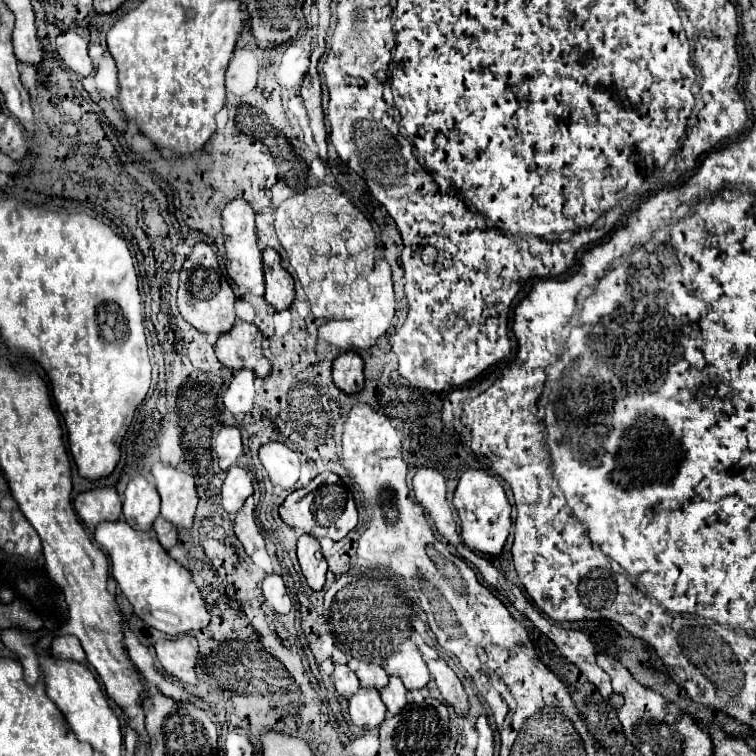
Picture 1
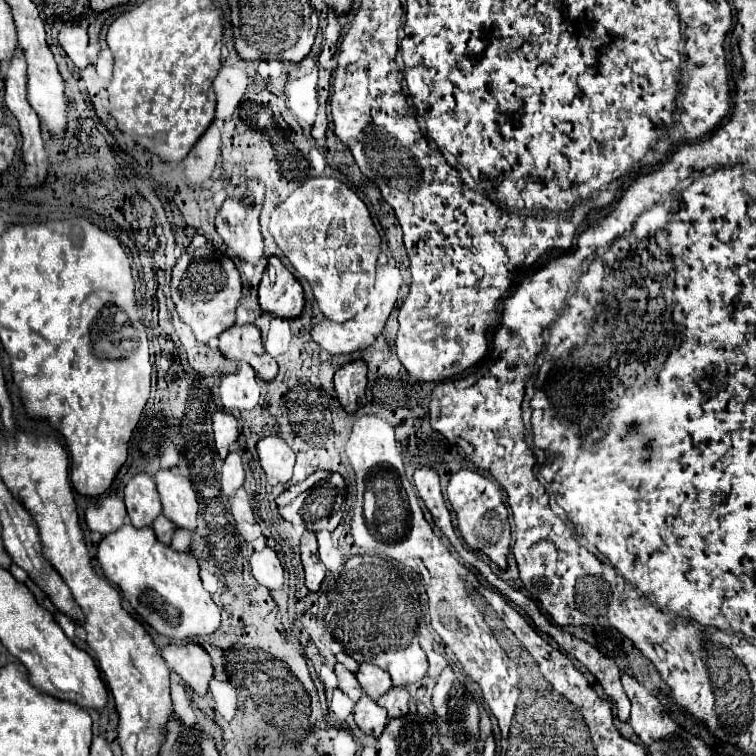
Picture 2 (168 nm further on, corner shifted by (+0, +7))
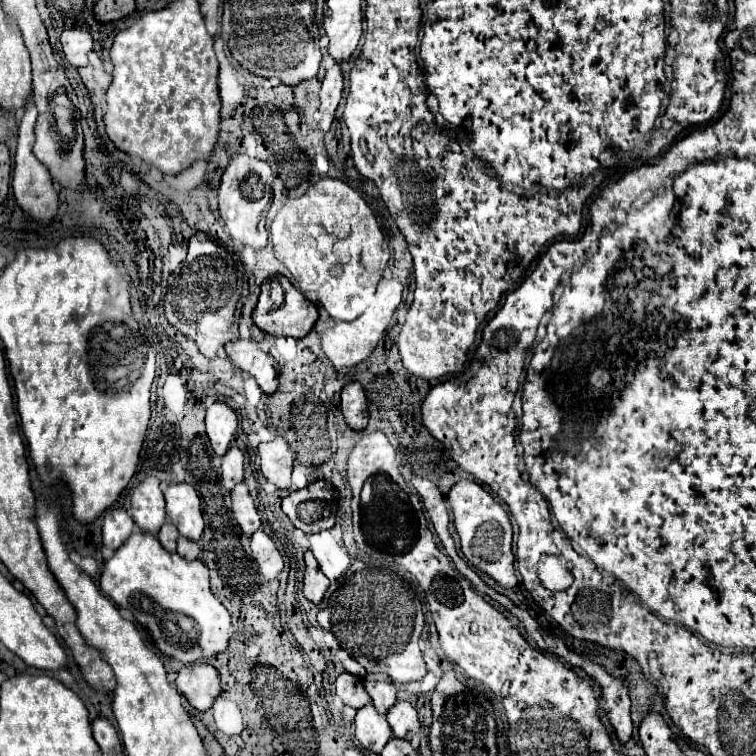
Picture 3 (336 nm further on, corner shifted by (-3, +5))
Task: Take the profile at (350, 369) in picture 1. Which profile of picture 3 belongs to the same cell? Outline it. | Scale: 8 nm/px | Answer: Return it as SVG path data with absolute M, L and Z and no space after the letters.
M352 381L344 385L342 389L342 413L346 419L346 425L352 431L362 431L368 425L368 405L364 397L364 389L358 381Z

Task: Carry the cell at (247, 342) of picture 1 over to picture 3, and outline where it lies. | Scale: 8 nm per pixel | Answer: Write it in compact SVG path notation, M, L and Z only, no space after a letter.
M246 339L226 343L224 349L228 357L234 361L234 365L250 373L266 395L272 395L276 391L278 377L276 377L276 361L272 355L262 353L254 341Z

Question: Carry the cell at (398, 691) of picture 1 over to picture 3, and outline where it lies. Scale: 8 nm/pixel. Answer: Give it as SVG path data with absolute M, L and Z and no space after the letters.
M398 701L388 711L386 719L388 719L388 725L390 725L394 737L398 737L398 739L410 741L416 735L416 731L420 729L420 721L418 721L416 709L410 703L404 703L404 701Z

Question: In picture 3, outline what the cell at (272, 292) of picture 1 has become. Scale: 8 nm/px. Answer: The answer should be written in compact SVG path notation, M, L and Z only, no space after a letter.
M276 277L276 279L268 279L262 283L262 293L252 311L252 319L262 331L266 331L270 335L302 339L312 331L312 327L318 319L318 307L314 303L306 301L306 297L286 277Z

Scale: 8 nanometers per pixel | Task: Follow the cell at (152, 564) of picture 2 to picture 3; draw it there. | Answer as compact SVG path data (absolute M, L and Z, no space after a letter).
M108 509L104 513L104 525L102 525L102 539L104 545L110 549L118 549L126 539L126 543L114 553L114 557L110 561L106 561L102 577L100 577L100 589L106 597L110 597L118 607L124 607L128 611L132 611L136 623L140 623L150 639L152 645L156 647L156 651L160 651L162 655L170 655L174 659L178 659L180 663L196 663L200 659L208 659L216 653L226 651L228 641L230 641L230 633L232 633L232 623L230 623L230 613L226 611L226 607L212 595L210 591L210 577L208 577L208 569L202 561L188 561L184 557L180 557L178 553L168 553L154 535L150 533L132 533L132 517L124 511L124 509Z

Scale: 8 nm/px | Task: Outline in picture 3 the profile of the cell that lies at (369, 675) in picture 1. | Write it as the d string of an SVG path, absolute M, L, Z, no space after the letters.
M366 681L366 691L372 699L372 705L382 715L386 715L388 709L398 701L396 687L392 681Z

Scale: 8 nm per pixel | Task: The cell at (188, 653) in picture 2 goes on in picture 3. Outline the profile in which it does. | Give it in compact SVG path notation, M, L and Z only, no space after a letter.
M198 661L178 671L176 687L196 711L208 711L220 695L220 677L212 665Z

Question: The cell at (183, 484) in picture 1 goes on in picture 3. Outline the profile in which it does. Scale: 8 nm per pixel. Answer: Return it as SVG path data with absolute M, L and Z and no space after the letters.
M172 483L166 491L166 515L178 527L180 535L198 541L204 531L204 517L200 509L198 491L188 483Z

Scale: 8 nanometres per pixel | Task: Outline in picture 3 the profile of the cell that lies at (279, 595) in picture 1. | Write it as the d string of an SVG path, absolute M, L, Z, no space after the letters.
M256 531L250 539L252 539L252 545L250 545L252 557L256 559L260 573L268 579L276 579L284 567L284 561L282 561L280 551L276 549L274 541L264 531Z

